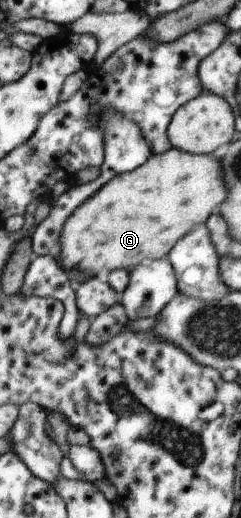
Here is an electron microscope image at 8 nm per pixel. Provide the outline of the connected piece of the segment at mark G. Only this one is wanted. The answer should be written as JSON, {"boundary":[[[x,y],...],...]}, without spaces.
{"boundary":[[[171,147],[169,151],[153,154],[134,171],[114,176],[103,184],[97,194],[76,209],[62,230],[62,255],[58,266],[67,273],[71,268],[87,272],[90,277],[103,277],[111,271],[129,271],[141,262],[163,259],[174,244],[194,228],[203,226],[216,207],[225,201],[225,188],[217,159],[207,155],[193,155]]]}

